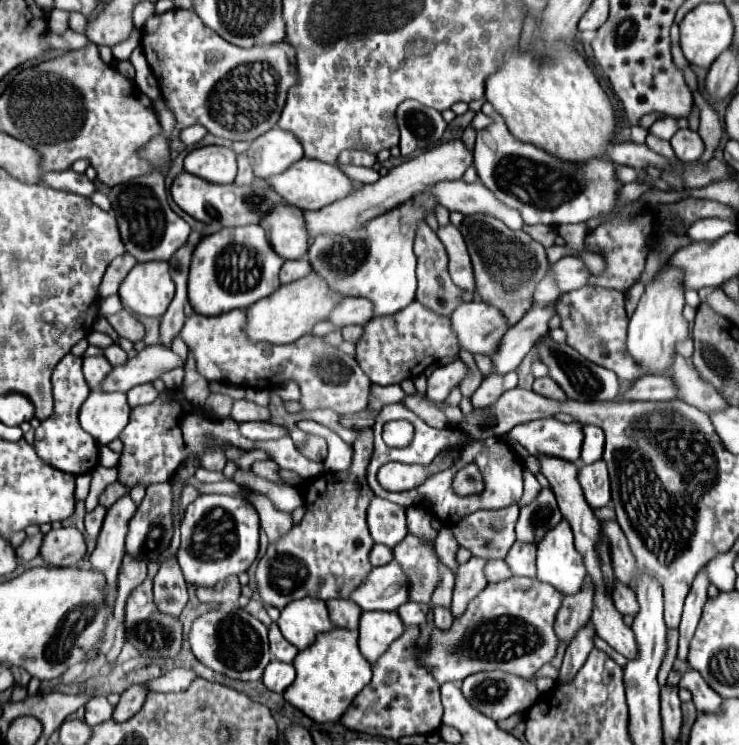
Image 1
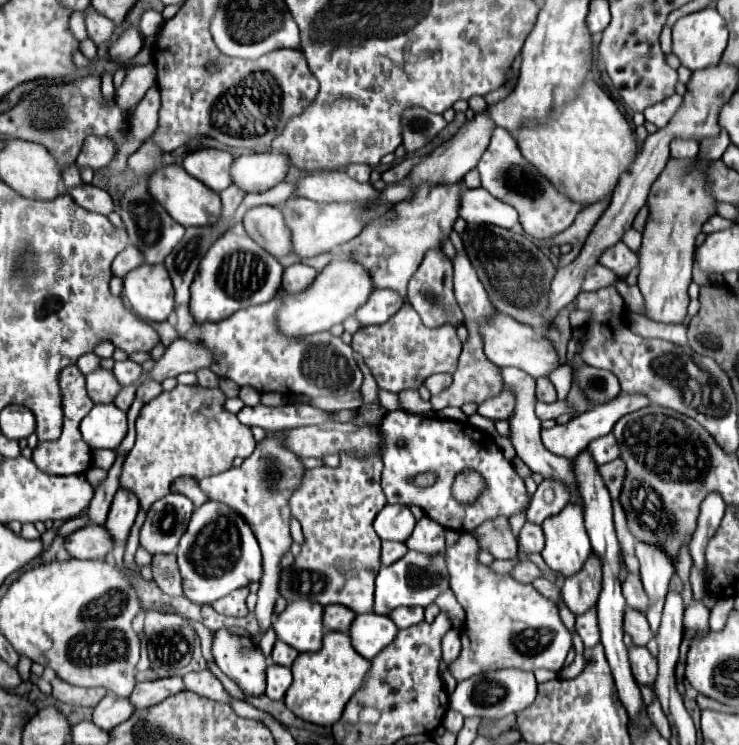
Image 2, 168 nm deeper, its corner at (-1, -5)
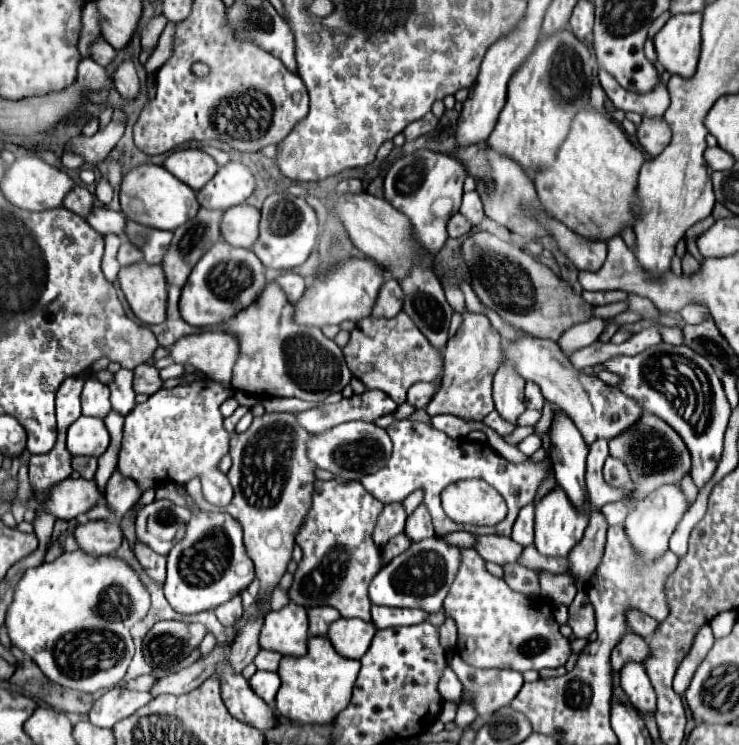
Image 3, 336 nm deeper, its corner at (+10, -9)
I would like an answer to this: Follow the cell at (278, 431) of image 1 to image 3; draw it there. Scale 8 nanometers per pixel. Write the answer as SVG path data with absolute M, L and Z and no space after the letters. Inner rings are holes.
M353 420L333 426L321 434L313 434L307 440L309 460L315 462L317 468L329 470L345 480L359 480L365 474L381 470L381 466L385 466L385 462L389 460L389 450L391 450L389 434L383 428L375 426L373 422L363 422L363 420Z

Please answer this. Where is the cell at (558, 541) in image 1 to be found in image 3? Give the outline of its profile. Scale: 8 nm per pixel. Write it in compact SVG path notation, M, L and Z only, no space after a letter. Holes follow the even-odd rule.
M559 486L535 506L535 548L543 556L565 558L583 538L585 528L585 518L573 510Z

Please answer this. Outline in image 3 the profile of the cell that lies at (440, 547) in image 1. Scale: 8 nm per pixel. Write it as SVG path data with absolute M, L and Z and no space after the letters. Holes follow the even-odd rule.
M461 548L461 564L443 610L457 624L456 651L475 668L511 668L517 672L557 668L571 654L569 640L559 632L551 604L513 592L503 578L485 570L483 558L471 548Z

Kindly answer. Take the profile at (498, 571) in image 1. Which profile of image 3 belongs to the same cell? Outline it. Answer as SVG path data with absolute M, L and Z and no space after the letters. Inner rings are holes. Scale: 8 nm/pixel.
M541 570L537 576L543 598L551 600L553 604L565 604L565 606L573 602L577 588L573 586L573 580L567 578L567 574L551 574L547 570Z

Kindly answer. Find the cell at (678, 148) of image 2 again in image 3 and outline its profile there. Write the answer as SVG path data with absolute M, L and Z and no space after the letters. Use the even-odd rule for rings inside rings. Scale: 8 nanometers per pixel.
M657 118L657 122L645 122L643 120L641 126L637 128L637 140L643 146L643 150L651 158L655 158L655 156L659 156L665 150L665 146L671 140L669 126L665 126L663 118Z

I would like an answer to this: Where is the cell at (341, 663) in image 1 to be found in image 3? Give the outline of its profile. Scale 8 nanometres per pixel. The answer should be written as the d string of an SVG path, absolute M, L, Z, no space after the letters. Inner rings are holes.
M311 636L307 654L301 658L283 656L279 666L281 688L277 692L277 710L297 724L331 724L331 720L349 704L351 688L359 674L359 660L343 658L325 636Z

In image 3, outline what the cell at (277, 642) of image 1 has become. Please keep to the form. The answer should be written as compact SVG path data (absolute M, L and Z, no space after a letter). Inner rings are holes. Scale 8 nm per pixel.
M259 650L259 654L255 656L255 666L257 670L277 670L281 658L283 656L273 650Z

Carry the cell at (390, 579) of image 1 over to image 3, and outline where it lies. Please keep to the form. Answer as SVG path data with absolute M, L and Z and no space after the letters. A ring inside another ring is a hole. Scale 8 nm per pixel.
M427 538L425 542L411 544L403 554L383 566L369 584L369 598L375 606L393 608L419 608L425 612L437 612L449 592L459 566L459 548L445 544L441 538Z

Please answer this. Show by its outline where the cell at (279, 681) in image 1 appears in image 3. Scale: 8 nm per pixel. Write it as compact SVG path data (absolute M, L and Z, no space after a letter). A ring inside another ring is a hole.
M255 672L253 676L251 676L251 680L249 680L249 684L251 684L251 688L255 690L255 694L259 696L259 698L263 698L271 708L275 706L273 702L275 702L275 694L277 694L277 690L279 690L279 686L281 686L281 680L279 680L279 674L277 672Z

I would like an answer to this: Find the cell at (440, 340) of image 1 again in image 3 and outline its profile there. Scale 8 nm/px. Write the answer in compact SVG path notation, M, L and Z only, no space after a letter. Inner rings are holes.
M399 312L393 318L363 318L357 322L347 346L343 348L349 370L359 378L367 388L383 390L397 404L403 404L407 390L415 382L433 382L439 384L443 374L443 356L431 342L421 334L413 320Z

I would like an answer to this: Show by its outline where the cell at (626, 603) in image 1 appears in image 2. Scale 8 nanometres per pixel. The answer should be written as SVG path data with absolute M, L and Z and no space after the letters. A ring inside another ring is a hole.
M626 608L624 612L624 632L630 634L634 646L646 646L654 636L644 612L638 612L634 608Z

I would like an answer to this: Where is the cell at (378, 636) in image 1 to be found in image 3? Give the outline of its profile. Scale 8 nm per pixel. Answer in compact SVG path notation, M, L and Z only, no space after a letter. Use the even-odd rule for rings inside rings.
M339 618L329 626L329 640L335 650L345 656L359 660L371 646L377 628L373 622L365 622L359 618Z

